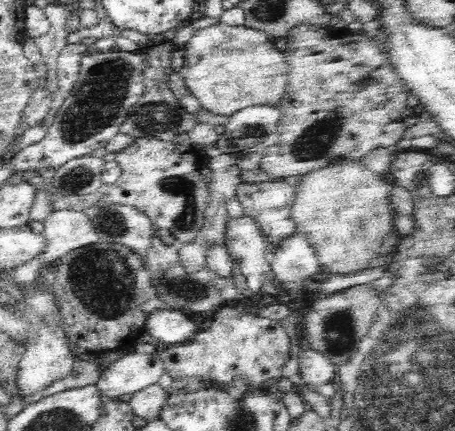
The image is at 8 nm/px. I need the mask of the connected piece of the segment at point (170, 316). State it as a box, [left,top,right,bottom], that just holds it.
[144,309,204,345]

